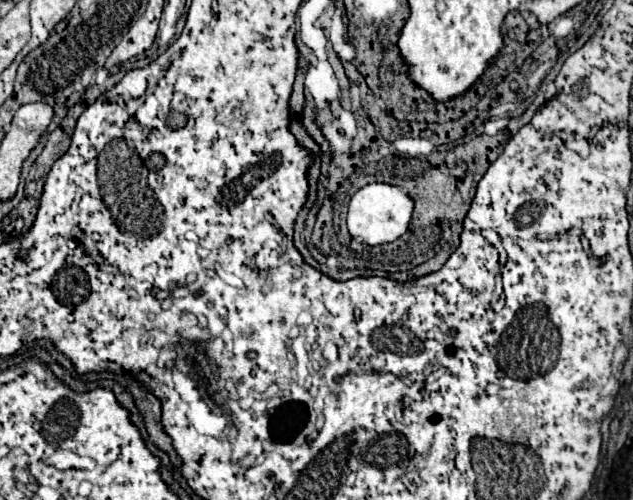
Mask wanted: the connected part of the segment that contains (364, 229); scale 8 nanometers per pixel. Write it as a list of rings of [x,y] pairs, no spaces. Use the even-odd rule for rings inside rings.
[[[373,182],[363,186],[355,192],[355,196],[349,202],[347,212],[347,228],[351,236],[363,236],[367,244],[387,244],[395,242],[409,226],[413,214],[413,198],[399,186],[387,184],[387,182]]]

